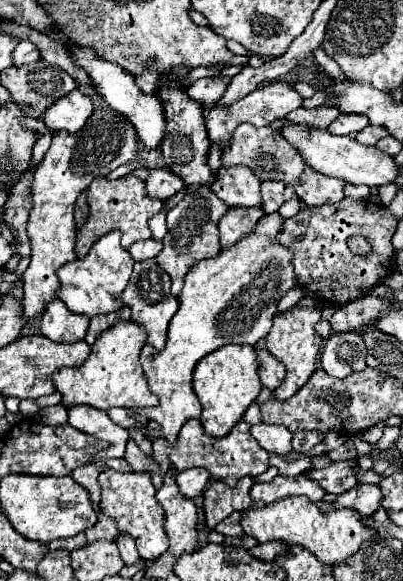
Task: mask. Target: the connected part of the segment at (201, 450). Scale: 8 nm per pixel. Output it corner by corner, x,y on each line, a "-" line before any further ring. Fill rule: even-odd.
189,419
181,427
175,445
169,445
161,437
151,438
151,451
153,451
151,457
159,463
165,461
165,457
167,457
171,461
171,465
175,465
177,471
203,467
211,473
211,477
215,477
219,481
225,481
227,485
235,485
235,481
239,477
245,477
245,475
255,477
255,475
261,475
269,467
269,453
265,453
265,449
261,449
257,445
257,441
253,441
249,429
251,429
249,423
239,421
229,435
225,435
223,439
213,439
203,431
199,419

